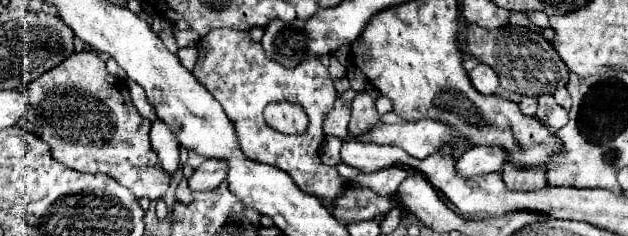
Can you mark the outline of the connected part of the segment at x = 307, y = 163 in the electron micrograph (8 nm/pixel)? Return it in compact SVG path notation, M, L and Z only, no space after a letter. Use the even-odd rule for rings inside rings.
M215 28L205 38L201 38L197 48L199 58L193 74L223 106L229 120L233 120L243 150L249 142L247 154L253 160L285 170L291 178L295 178L295 184L301 190L317 196L329 208L337 198L337 192L341 192L347 182L339 176L337 166L327 166L319 158L319 148L325 142L323 122L325 116L333 110L337 98L337 90L329 78L327 68L319 60L307 60L289 70L269 60L261 44L251 42L247 32L237 32L229 28ZM271 102L301 104L305 108L305 114L309 116L309 132L305 132L303 136L283 136L267 126L267 122L263 120L263 110Z

